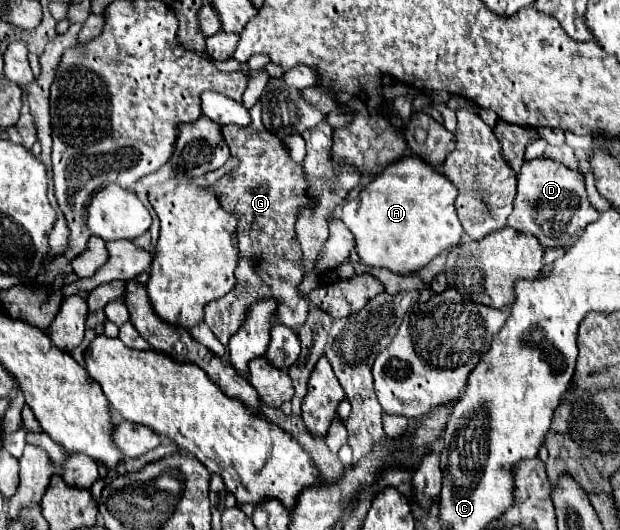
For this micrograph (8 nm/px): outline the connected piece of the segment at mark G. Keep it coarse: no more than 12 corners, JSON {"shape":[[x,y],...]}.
{"shape":[[222,126],[240,162],[216,184],[238,222],[236,286],[206,306],[224,346],[258,300],[306,322],[294,224],[318,200],[262,126]]}

